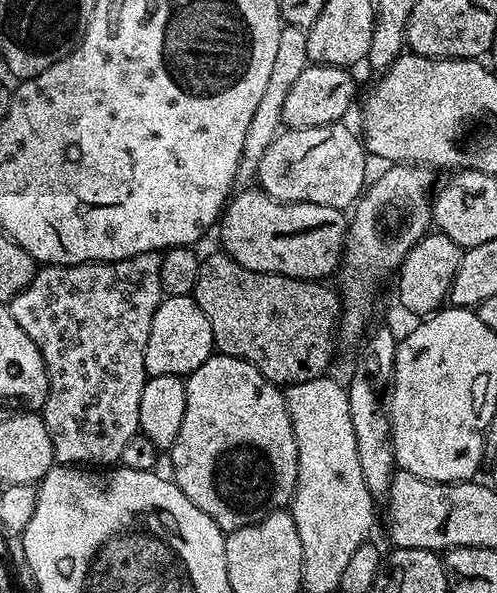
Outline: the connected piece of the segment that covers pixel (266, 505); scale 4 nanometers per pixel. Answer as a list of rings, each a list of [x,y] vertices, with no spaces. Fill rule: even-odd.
[[[212,353],[205,361],[205,365],[197,365],[197,369],[193,369],[193,373],[186,376],[185,382],[187,384],[185,421],[181,421],[181,433],[177,433],[177,441],[169,449],[172,471],[170,474],[175,484],[181,489],[181,493],[185,493],[185,497],[189,497],[189,501],[193,501],[193,505],[197,505],[201,513],[209,513],[209,517],[217,521],[217,525],[224,533],[249,527],[253,523],[260,523],[267,515],[286,508],[295,498],[295,486],[297,485],[297,437],[293,433],[293,421],[289,417],[286,394],[276,384],[269,382],[249,361],[222,353]]]

